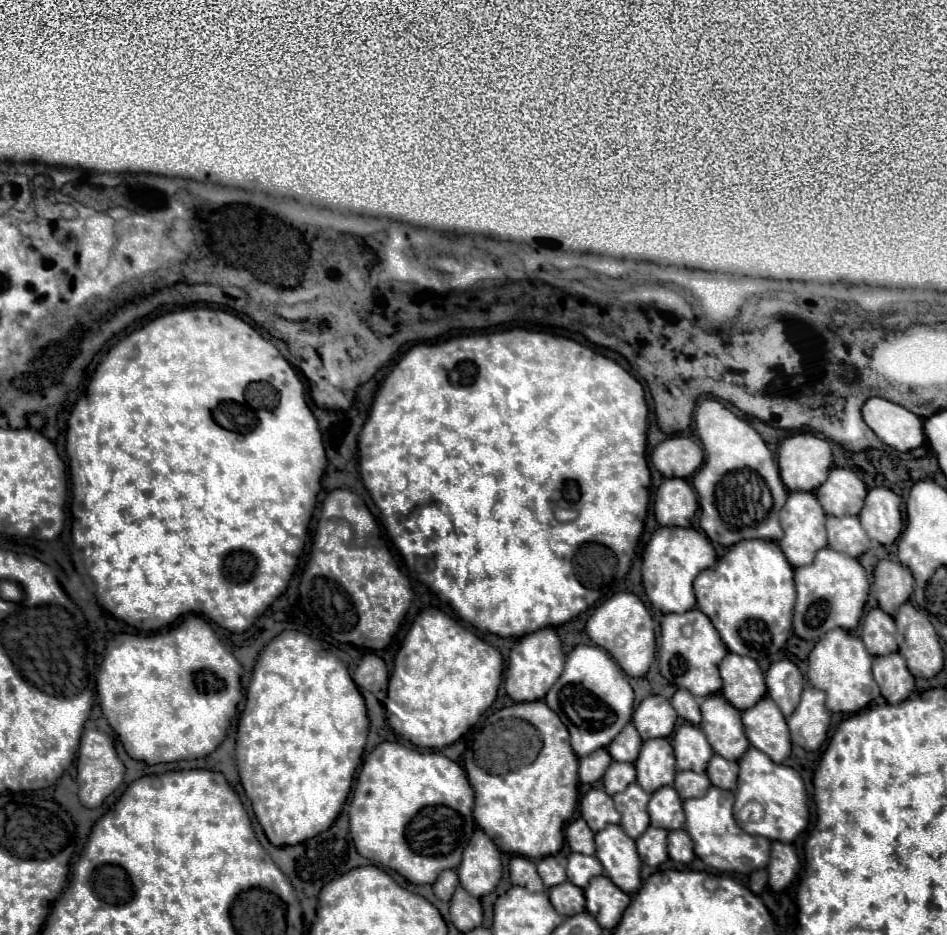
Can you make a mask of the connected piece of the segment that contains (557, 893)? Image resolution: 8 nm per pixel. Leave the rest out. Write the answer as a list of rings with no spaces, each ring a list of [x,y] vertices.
[[[563,882],[563,884],[557,884],[555,888],[551,888],[549,898],[551,898],[551,904],[555,906],[555,910],[563,916],[575,916],[585,910],[583,890],[571,882]]]

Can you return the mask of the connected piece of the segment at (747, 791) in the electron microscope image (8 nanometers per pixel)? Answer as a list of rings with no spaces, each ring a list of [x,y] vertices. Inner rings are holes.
[[[747,748],[739,760],[739,780],[735,790],[735,816],[747,834],[765,836],[769,840],[793,842],[809,822],[807,792],[797,770],[785,764],[775,764],[757,748]]]

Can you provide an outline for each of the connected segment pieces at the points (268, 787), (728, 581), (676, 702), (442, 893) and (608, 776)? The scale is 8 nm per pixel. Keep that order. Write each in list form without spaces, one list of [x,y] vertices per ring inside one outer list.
[[[285,630],[279,636],[275,636],[259,654],[257,664],[253,668],[251,676],[251,684],[246,689],[246,704],[241,718],[239,718],[239,726],[237,726],[237,766],[239,766],[239,776],[241,776],[241,784],[245,788],[247,798],[251,800],[253,812],[259,820],[259,824],[263,826],[269,842],[273,846],[295,846],[301,844],[321,832],[325,832],[335,818],[339,816],[345,798],[351,790],[353,784],[353,774],[361,762],[361,754],[367,742],[367,730],[369,730],[369,718],[367,718],[367,710],[365,710],[365,702],[361,692],[357,690],[357,686],[353,684],[345,664],[331,651],[324,649],[318,640],[303,632],[295,632],[295,630]]]
[[[741,540],[731,546],[713,568],[703,570],[693,586],[697,608],[713,622],[725,646],[739,656],[751,656],[753,660],[771,656],[779,652],[793,634],[793,568],[787,564],[787,558],[775,542]]]
[[[679,688],[675,692],[675,696],[671,698],[671,706],[675,708],[675,712],[683,720],[687,720],[687,722],[691,722],[695,726],[701,722],[701,710],[699,710],[699,704],[697,704],[697,700],[695,700],[695,696],[691,692]]]
[[[445,870],[445,872],[441,872],[441,874],[439,874],[437,882],[433,884],[433,892],[435,892],[435,896],[437,896],[439,900],[449,902],[457,886],[459,886],[457,872],[455,872],[455,870]]]
[[[611,762],[603,776],[603,786],[609,796],[623,792],[631,782],[635,782],[635,766],[631,762]]]

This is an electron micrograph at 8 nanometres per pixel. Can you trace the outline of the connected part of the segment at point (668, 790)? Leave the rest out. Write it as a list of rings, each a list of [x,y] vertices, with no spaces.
[[[663,786],[651,794],[649,802],[651,826],[665,830],[679,830],[685,824],[683,802],[673,786]]]

